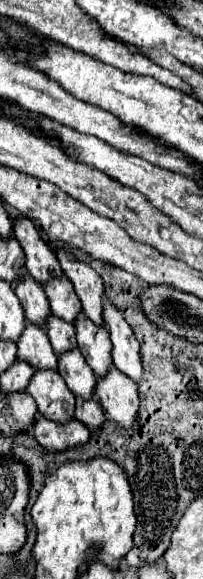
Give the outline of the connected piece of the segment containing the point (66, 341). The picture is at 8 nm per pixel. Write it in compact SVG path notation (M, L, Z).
M48 317L48 339L54 347L54 353L60 355L60 353L66 353L68 349L78 349L76 345L76 329L72 329L70 323L66 321L60 321L58 317Z

